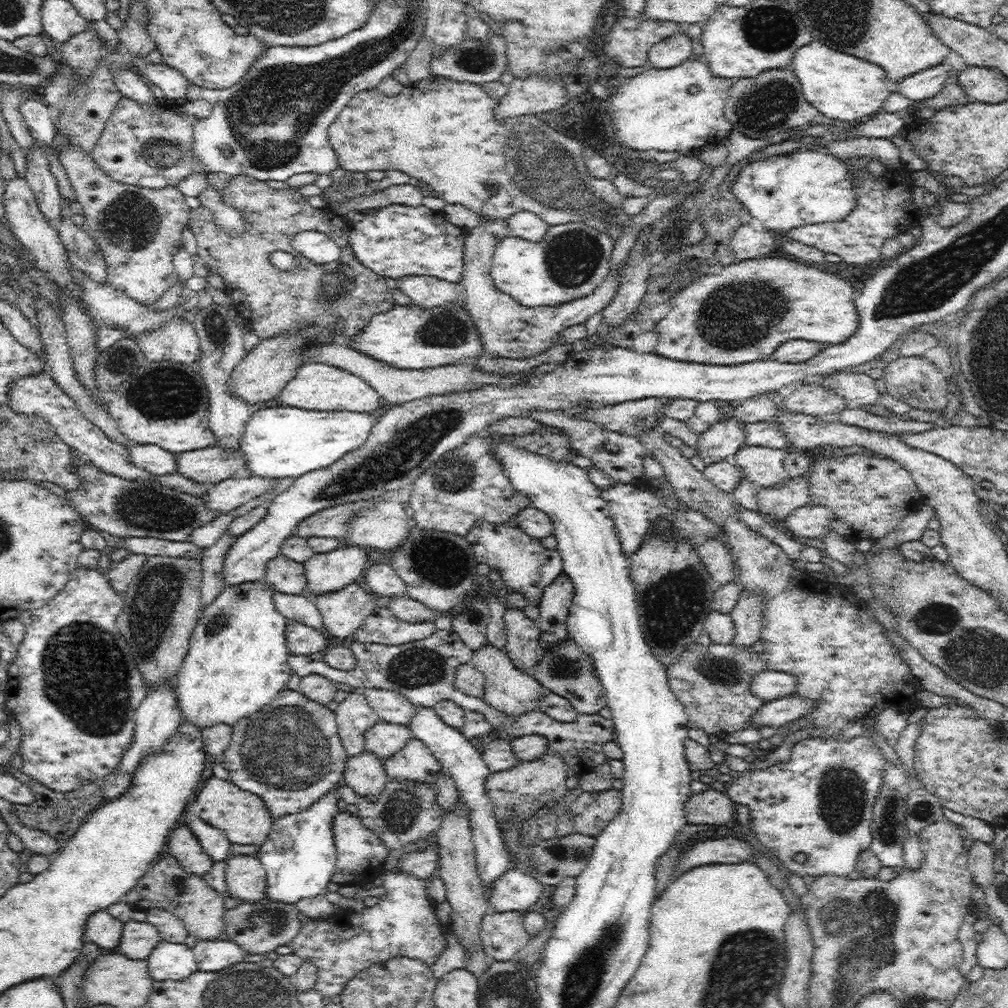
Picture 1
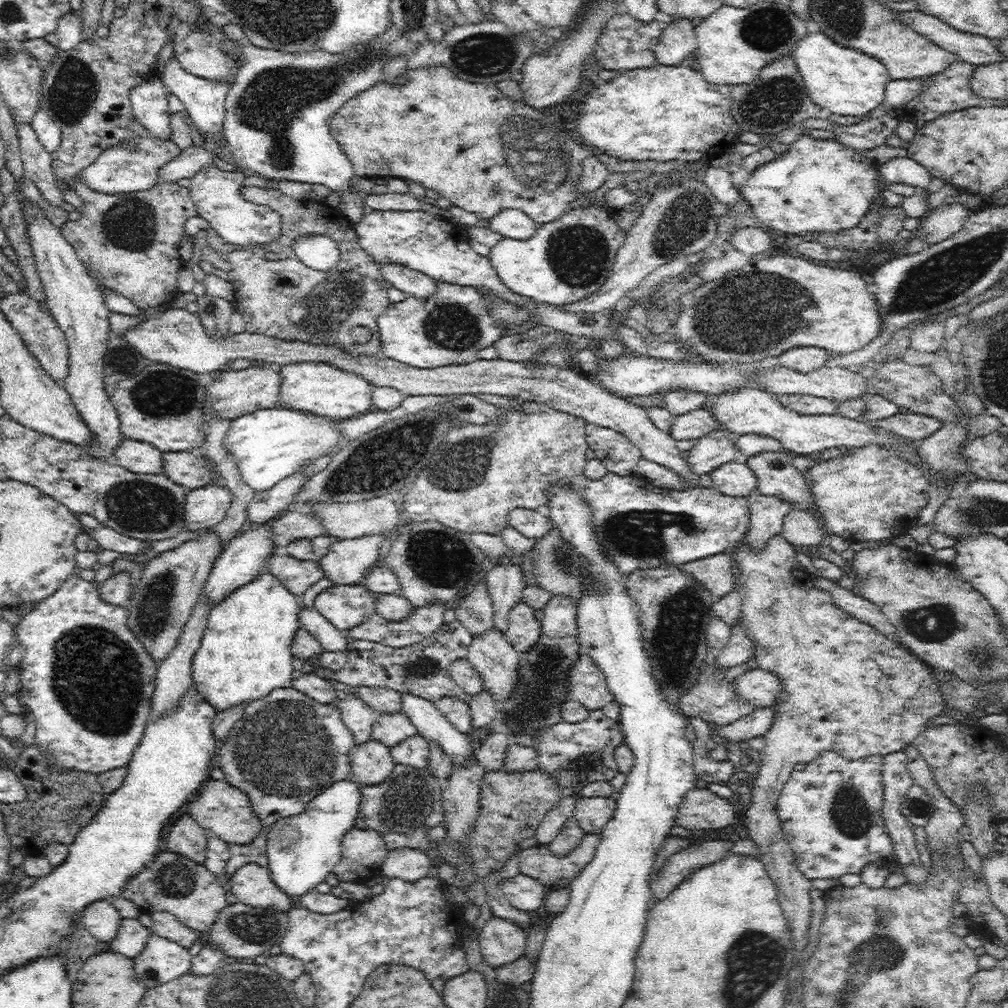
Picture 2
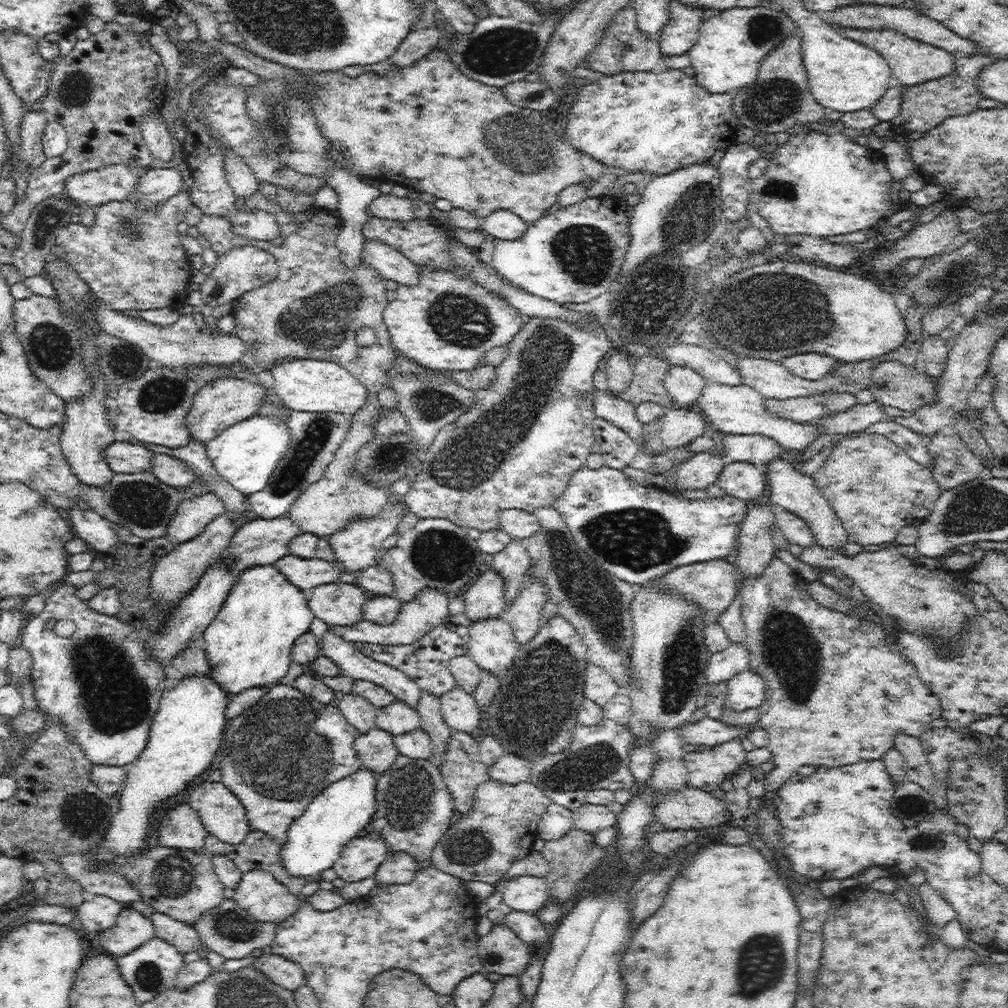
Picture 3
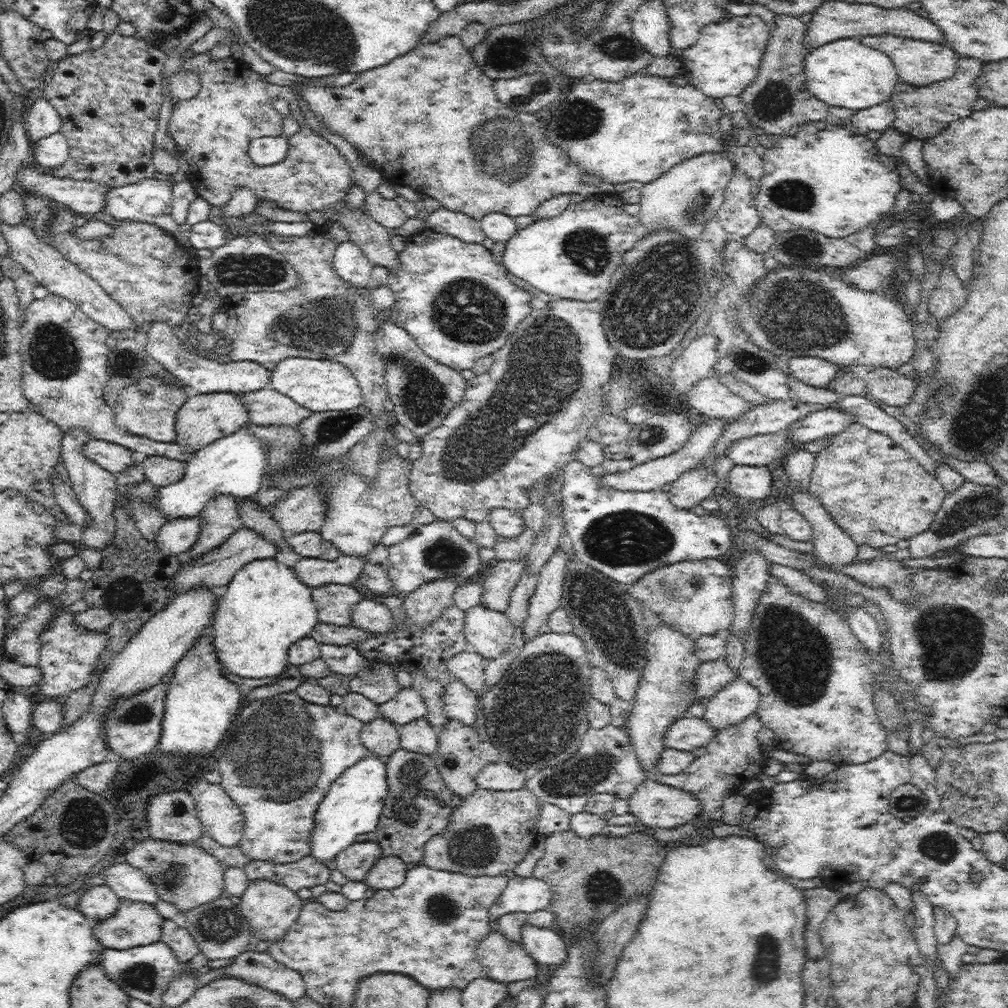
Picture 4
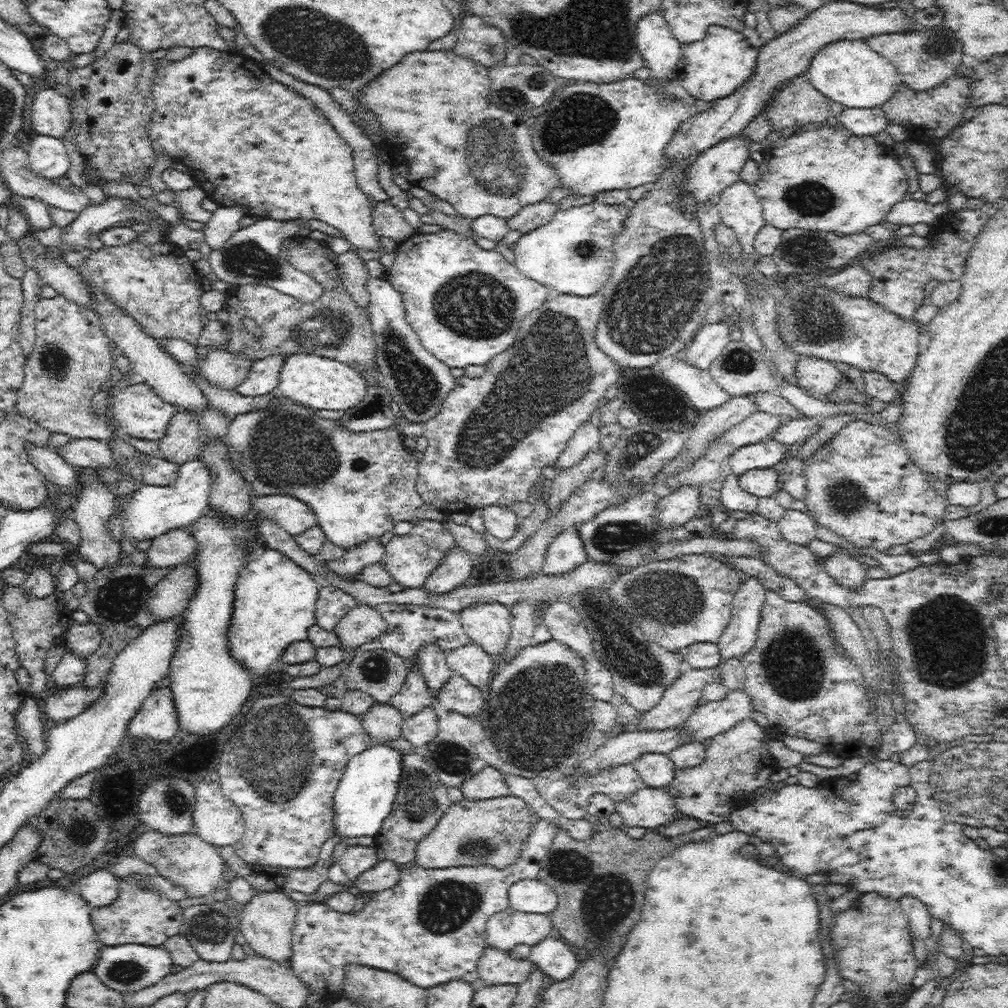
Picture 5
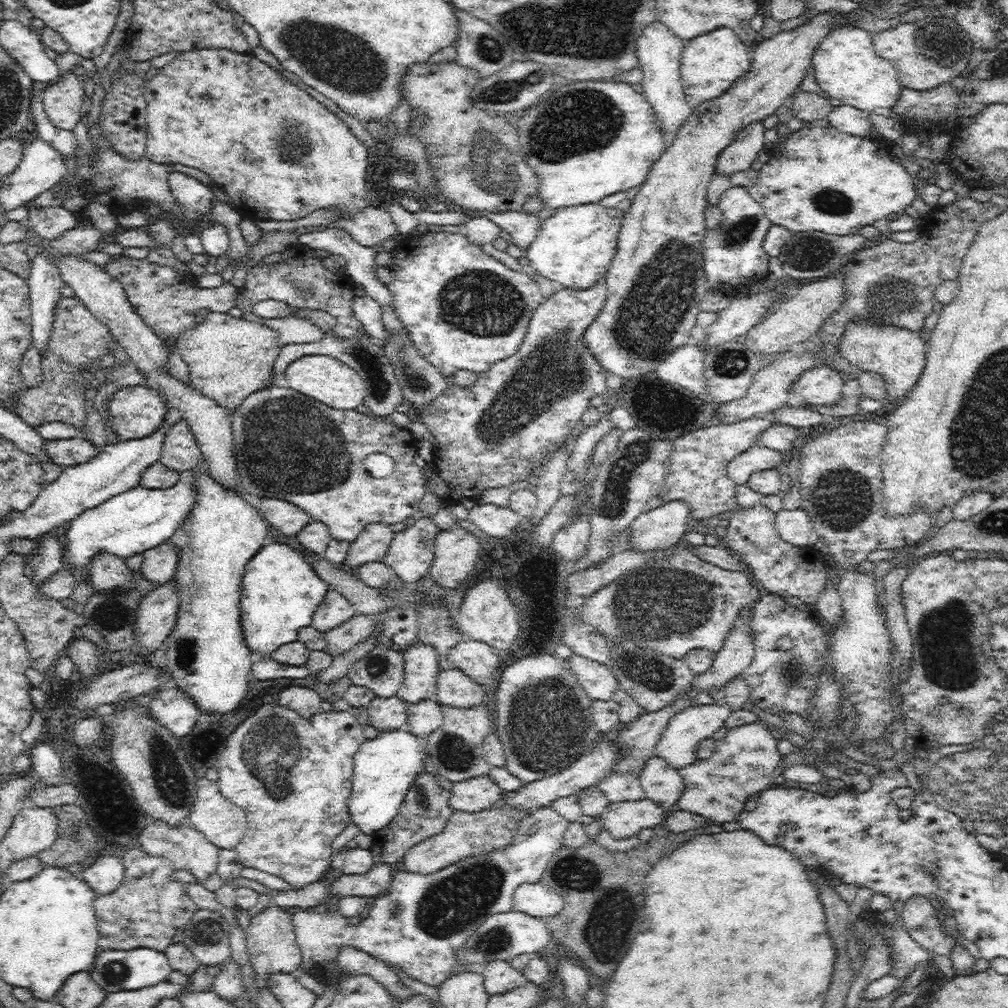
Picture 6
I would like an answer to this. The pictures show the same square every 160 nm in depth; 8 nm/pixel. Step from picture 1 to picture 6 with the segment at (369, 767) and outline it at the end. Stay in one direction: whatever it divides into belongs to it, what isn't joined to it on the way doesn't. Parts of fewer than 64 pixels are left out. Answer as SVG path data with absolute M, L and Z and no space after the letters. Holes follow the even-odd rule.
M396 696L392 698L376 698L370 702L368 724L380 732L398 730L407 723L408 704Z

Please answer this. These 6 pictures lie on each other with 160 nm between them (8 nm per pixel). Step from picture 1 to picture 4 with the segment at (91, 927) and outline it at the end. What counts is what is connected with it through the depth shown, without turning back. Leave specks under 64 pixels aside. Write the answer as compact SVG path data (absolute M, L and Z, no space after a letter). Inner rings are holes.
M108 885L92 887L80 897L77 907L92 924L108 918L119 905L120 899Z

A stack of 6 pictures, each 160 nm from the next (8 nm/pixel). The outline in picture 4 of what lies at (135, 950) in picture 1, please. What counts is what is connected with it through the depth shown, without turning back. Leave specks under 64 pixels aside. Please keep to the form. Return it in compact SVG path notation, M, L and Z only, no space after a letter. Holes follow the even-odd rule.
M122 899L108 918L95 923L93 931L106 948L123 951L161 940L164 920L154 905Z

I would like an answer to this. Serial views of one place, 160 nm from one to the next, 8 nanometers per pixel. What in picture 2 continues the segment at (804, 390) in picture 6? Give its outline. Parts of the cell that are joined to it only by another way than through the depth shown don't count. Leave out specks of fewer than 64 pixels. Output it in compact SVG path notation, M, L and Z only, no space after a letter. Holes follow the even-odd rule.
M804 346L790 348L780 354L781 367L786 367L789 371L797 371L803 374L827 366L830 353L823 348Z

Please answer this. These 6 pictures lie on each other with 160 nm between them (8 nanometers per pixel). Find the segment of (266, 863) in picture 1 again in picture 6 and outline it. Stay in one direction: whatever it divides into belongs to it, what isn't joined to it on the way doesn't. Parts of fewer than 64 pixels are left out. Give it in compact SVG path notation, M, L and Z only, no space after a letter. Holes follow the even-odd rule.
M407 723L398 730L380 732L376 738L360 746L353 759L352 792L347 803L352 823L360 828L361 833L372 836L396 816L408 788L425 772L426 755L426 749L420 746Z

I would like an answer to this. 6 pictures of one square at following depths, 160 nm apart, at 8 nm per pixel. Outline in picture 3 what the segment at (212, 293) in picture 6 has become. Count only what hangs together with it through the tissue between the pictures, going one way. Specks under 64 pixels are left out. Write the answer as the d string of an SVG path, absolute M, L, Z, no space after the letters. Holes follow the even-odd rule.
M180 191L176 196L170 196L164 204L158 204L158 206L150 206L150 208L144 208L139 204L139 202L133 202L132 200L122 200L122 201L112 201L106 204L100 204L96 206L96 222L92 227L84 227L82 224L71 223L65 225L59 232L56 238L56 249L53 254L56 257L66 261L74 271L76 271L84 281L86 285L92 291L93 296L101 303L117 311L123 311L127 313L144 313L149 310L164 309L171 306L171 308L176 308L178 305L184 305L187 303L188 294L188 284L191 282L191 262L189 261L190 255L185 251L184 246L180 240L180 234L177 231L178 225L184 221L186 211L188 210L190 204L193 203L189 191Z

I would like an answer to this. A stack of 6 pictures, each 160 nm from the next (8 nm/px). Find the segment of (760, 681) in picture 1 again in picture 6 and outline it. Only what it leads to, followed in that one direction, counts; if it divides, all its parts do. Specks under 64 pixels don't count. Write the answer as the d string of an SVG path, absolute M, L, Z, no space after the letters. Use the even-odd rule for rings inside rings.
M723 703L722 705L704 704L692 705L682 712L678 712L674 718L670 719L668 728L664 730L660 742L658 742L656 755L664 759L670 767L682 769L697 762L696 749L702 740L711 738L715 732L725 726L726 719L732 715L732 707Z

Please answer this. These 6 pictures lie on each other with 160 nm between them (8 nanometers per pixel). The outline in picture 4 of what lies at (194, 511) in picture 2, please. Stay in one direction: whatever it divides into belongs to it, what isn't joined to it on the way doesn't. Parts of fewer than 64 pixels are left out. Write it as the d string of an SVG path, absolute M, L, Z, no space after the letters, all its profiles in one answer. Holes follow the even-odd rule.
M199 516L172 518L164 523L154 541L159 549L168 556L182 557L193 544L196 544L200 531Z

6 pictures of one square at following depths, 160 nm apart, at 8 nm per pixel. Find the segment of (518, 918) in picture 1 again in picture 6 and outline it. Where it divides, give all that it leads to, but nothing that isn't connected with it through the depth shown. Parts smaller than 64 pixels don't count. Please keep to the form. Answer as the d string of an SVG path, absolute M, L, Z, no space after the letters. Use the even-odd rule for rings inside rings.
M492 960L481 970L484 987L489 995L504 994L504 992L525 986L528 982L523 971L512 968L511 963L505 960Z

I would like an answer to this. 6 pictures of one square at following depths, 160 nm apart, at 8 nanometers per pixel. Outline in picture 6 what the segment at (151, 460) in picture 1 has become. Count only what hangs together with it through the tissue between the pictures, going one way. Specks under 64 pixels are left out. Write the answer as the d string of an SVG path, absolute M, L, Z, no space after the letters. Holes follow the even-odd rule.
M78 435L74 438L45 440L43 451L49 460L65 468L94 458L100 448Z

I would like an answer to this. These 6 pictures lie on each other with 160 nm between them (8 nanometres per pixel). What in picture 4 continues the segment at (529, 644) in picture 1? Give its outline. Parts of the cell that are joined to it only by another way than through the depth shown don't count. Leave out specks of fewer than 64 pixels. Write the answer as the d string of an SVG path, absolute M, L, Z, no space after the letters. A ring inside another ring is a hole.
M558 548L542 567L536 590L530 598L530 604L528 604L528 616L522 624L526 640L536 637L540 626L547 624L550 614L560 607L566 564L568 564L568 555Z

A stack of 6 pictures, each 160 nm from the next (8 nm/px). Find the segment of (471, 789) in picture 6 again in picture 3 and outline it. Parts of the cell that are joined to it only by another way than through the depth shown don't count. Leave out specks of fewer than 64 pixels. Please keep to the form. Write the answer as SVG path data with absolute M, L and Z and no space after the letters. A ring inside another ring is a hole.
M504 753L502 758L489 768L490 779L514 785L531 781L533 762L520 759L515 754Z

